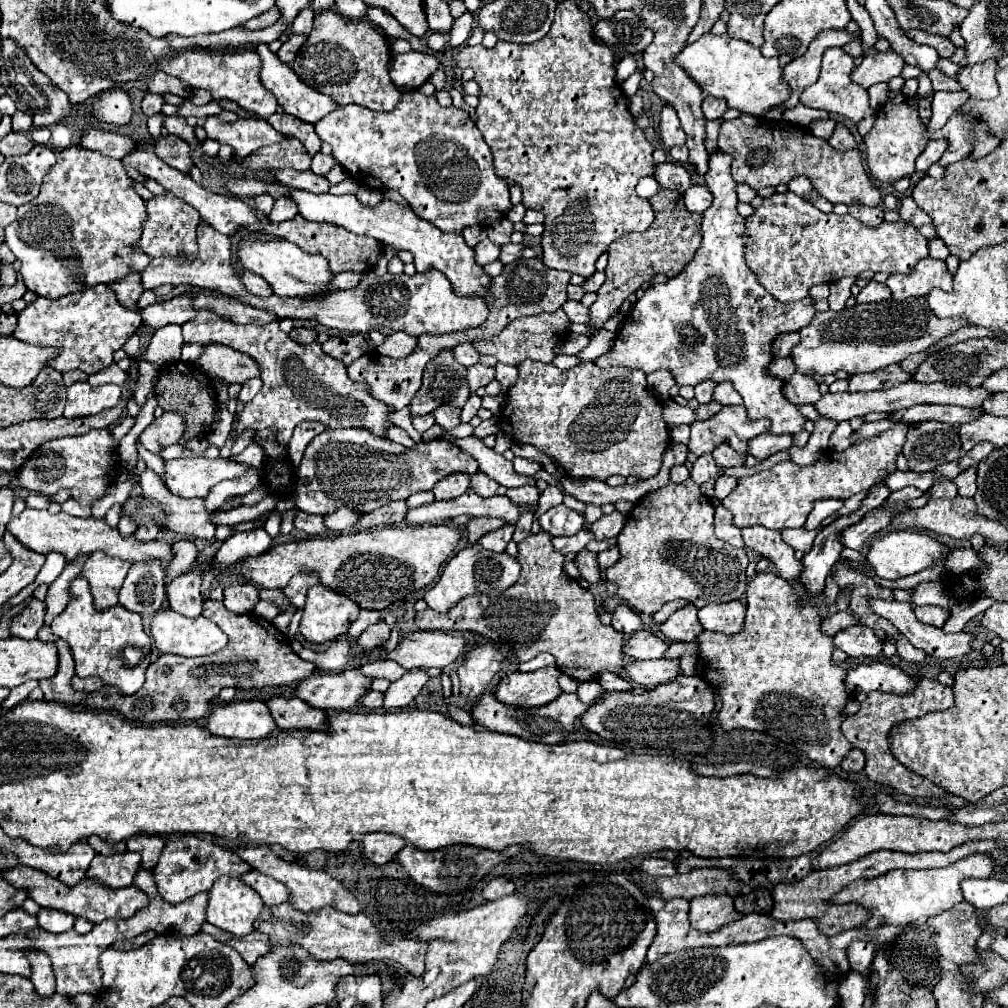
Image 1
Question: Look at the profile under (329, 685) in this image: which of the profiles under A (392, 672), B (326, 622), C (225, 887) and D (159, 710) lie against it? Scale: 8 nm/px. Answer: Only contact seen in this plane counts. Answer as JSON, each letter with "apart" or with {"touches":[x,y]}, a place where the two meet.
{"A":{"touches":[364,674]},"B":"apart","C":"apart","D":{"touches":[308,677]}}

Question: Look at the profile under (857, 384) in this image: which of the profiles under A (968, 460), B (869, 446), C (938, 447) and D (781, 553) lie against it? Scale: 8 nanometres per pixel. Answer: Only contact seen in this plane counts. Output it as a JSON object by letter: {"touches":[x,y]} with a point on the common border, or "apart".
{"A":"apart","B":"apart","C":"apart","D":"apart"}

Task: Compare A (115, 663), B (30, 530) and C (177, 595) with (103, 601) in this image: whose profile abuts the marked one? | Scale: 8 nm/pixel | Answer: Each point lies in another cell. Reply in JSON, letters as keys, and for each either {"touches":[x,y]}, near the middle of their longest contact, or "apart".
{"A":{"touches":[92,596]},"B":{"touches":[112,556]},"C":"apart"}

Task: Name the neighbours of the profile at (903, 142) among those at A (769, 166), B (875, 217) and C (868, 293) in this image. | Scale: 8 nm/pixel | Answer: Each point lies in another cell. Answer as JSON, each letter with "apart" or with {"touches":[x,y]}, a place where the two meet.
{"A":{"touches":[869,174]},"B":"apart","C":"apart"}

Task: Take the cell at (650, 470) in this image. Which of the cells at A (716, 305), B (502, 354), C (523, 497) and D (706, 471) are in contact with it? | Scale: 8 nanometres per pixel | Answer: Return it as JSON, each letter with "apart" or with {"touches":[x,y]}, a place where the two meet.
{"A":{"touches":[621,366]},"B":{"touches":[535,360]},"C":"apart","D":"apart"}

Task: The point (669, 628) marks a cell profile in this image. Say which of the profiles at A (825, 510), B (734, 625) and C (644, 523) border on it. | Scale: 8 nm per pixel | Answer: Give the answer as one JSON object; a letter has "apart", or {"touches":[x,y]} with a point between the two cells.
{"A":"apart","B":{"touches":[699,620]},"C":{"touches":[693,604]}}

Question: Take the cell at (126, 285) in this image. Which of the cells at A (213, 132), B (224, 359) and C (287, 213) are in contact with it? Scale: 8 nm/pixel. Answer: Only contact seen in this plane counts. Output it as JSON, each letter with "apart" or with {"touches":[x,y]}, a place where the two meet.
{"A":"apart","B":"apart","C":"apart"}

